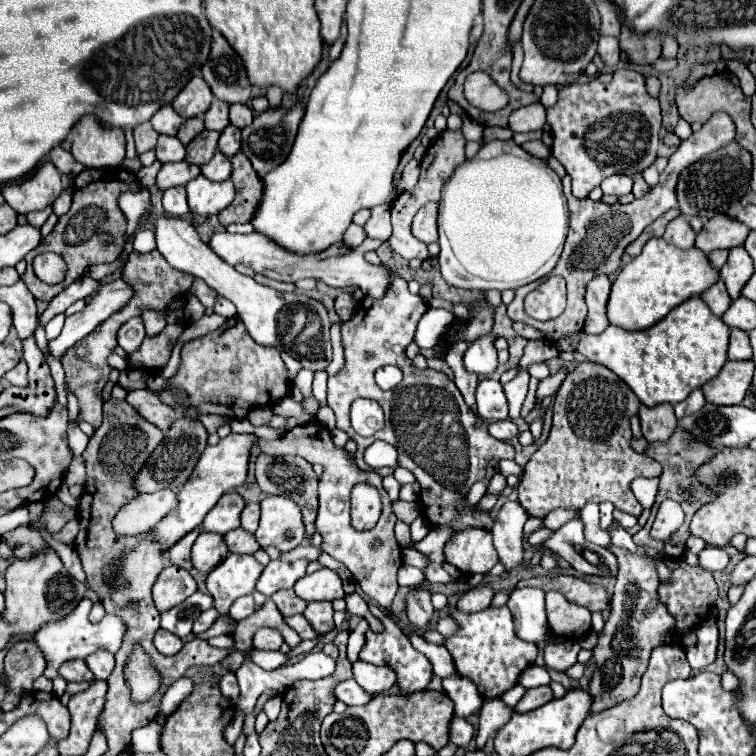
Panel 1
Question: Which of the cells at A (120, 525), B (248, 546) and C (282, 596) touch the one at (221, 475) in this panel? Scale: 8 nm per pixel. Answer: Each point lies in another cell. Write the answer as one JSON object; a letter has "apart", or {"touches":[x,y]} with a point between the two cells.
{"A":{"touches":[169,511]},"B":"apart","C":"apart"}

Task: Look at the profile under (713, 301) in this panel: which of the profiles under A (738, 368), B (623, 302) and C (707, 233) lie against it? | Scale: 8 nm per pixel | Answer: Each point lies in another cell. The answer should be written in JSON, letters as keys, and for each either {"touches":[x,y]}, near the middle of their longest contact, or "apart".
{"A":"apart","B":{"touches":[710,286]},"C":"apart"}

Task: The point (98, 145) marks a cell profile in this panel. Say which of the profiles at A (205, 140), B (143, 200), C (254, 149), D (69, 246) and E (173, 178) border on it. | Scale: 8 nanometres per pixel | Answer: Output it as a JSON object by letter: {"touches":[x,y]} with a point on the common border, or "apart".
{"A":"apart","B":"apart","C":"apart","D":{"touches":[95,168]},"E":"apart"}

